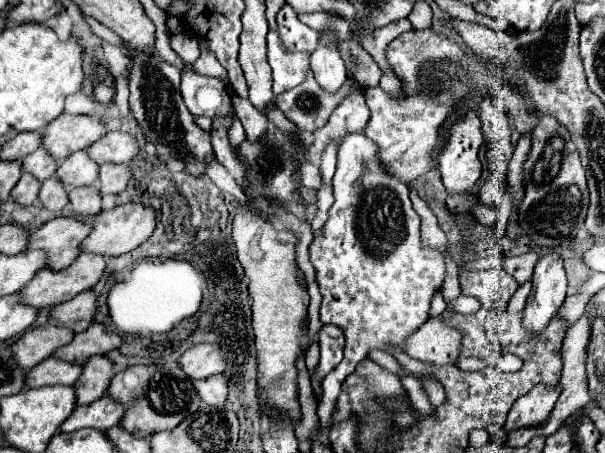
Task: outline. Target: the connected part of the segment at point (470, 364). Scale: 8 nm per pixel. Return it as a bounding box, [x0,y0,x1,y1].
[456,358,486,370]

